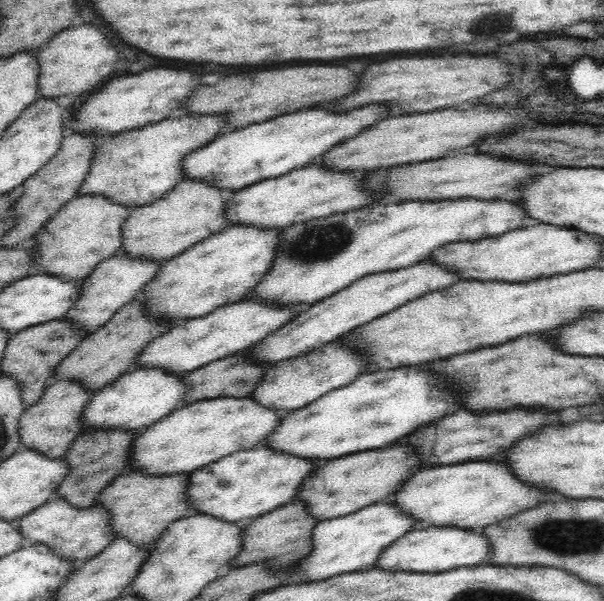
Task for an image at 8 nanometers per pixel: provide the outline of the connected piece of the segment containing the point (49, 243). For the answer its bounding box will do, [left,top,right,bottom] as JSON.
[33,194,132,279]

